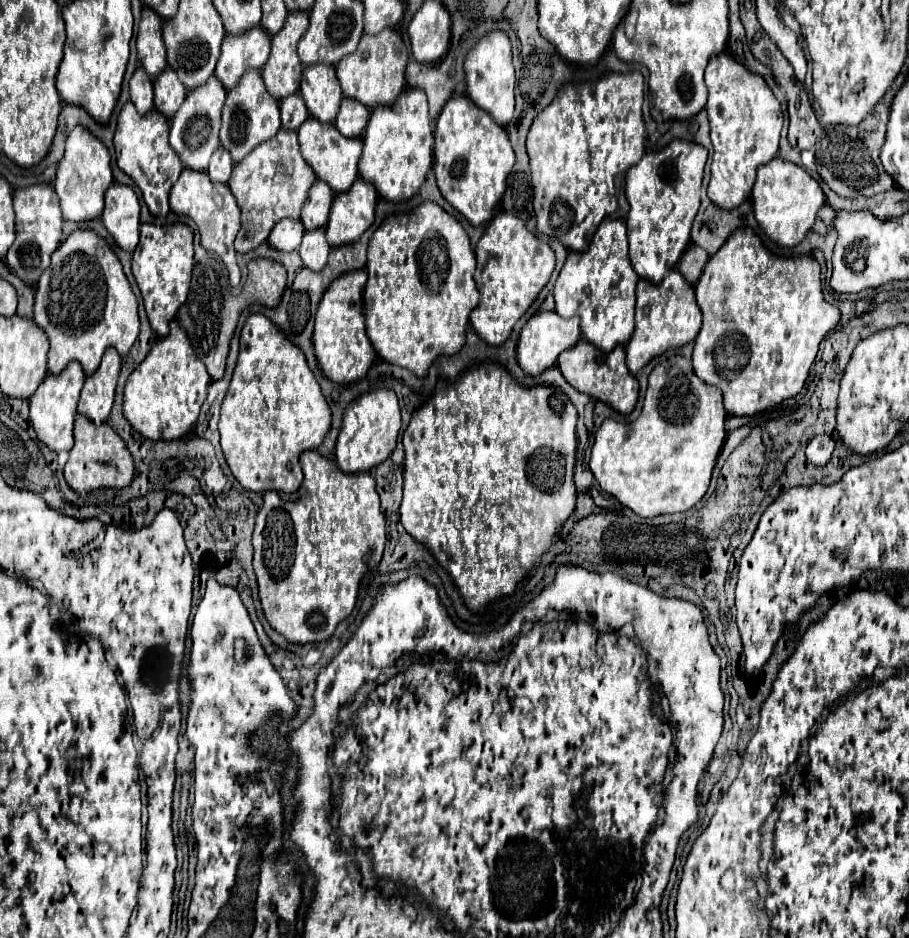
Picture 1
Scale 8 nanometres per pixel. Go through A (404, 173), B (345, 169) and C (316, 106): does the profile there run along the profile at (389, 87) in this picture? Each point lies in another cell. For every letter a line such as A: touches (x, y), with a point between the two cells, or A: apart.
A: touches (387, 104)
B: apart
C: touches (338, 81)

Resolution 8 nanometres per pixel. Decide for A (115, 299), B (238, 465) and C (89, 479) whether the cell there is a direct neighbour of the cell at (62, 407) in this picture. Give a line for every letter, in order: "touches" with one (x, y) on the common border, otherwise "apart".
A: touches (67, 365)
B: apart
C: touches (72, 433)

